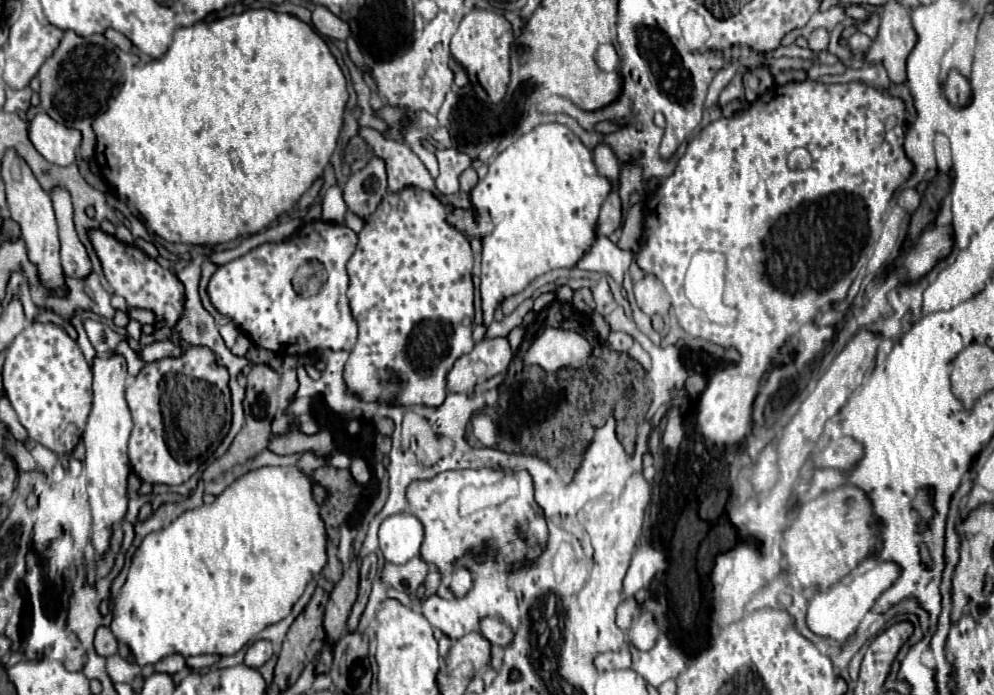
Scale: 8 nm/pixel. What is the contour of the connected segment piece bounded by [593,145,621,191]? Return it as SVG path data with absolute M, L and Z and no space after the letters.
M597 145L595 151L593 151L593 157L595 157L597 171L603 177L607 177L611 181L613 189L617 191L617 187L619 187L619 171L621 171L621 165L619 165L617 155L611 151L609 145Z

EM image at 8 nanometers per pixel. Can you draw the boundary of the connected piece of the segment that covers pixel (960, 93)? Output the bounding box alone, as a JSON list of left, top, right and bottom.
[945,71,971,107]

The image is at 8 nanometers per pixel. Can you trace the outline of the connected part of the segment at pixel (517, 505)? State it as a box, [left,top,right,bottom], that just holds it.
[407,469,549,573]

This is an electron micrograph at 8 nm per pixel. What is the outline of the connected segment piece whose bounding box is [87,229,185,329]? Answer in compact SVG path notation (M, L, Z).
M89 229L87 231L89 241L103 265L103 273L109 281L109 285L115 289L115 293L123 295L127 305L133 309L149 309L155 313L155 321L163 321L161 329L173 329L179 319L183 317L183 305L185 305L185 287L177 279L175 273L161 267L155 259L147 257L139 247L121 243L113 235L103 233L101 229Z

